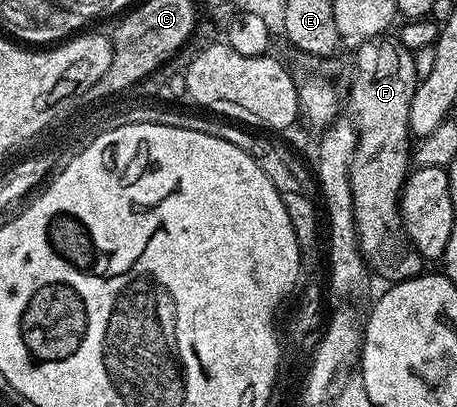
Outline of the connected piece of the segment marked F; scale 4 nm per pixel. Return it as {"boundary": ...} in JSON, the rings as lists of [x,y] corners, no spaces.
{"boundary":[[[382,36],[380,38],[368,38],[363,45],[356,47],[355,54],[357,59],[353,62],[353,83],[349,86],[349,110],[353,127],[357,129],[357,147],[353,153],[353,160],[349,163],[349,183],[351,184],[351,196],[353,197],[353,223],[357,229],[357,249],[361,251],[362,259],[370,271],[373,270],[381,278],[386,278],[386,283],[392,284],[394,282],[402,282],[408,278],[415,277],[416,274],[422,273],[426,269],[426,259],[422,258],[416,250],[410,248],[408,245],[402,244],[397,246],[397,234],[402,233],[403,227],[401,224],[401,215],[399,213],[399,199],[401,197],[401,188],[405,184],[407,171],[409,166],[409,142],[411,143],[411,135],[409,132],[409,113],[411,112],[411,96],[415,92],[417,83],[419,81],[419,70],[417,74],[417,66],[413,63],[414,55],[406,46],[402,46],[400,41],[389,39],[389,36]]]}

